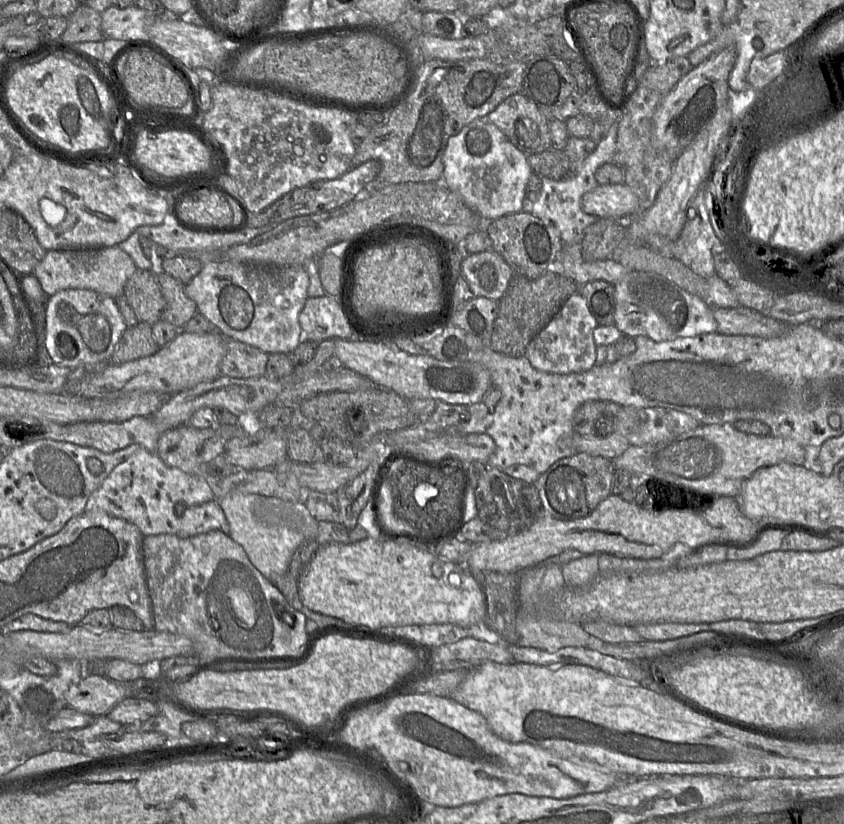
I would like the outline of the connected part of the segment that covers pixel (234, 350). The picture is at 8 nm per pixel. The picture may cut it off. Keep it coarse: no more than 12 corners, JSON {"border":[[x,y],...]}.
{"border":[[226,339],[221,375],[264,376],[268,357],[251,345]]}

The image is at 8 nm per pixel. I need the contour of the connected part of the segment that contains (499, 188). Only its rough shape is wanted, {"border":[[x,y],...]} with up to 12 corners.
{"border":[[487,117],[448,139],[442,183],[495,220],[521,212],[527,156]]}

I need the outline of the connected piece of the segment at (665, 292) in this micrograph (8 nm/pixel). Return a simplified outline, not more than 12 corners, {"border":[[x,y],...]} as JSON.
{"border":[[663,276],[613,287],[614,326],[661,342],[717,332],[713,308]]}

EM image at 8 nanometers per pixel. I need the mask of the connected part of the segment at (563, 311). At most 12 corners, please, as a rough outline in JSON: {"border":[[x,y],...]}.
{"border":[[578,290],[531,340],[540,371],[595,366],[598,322]]}

